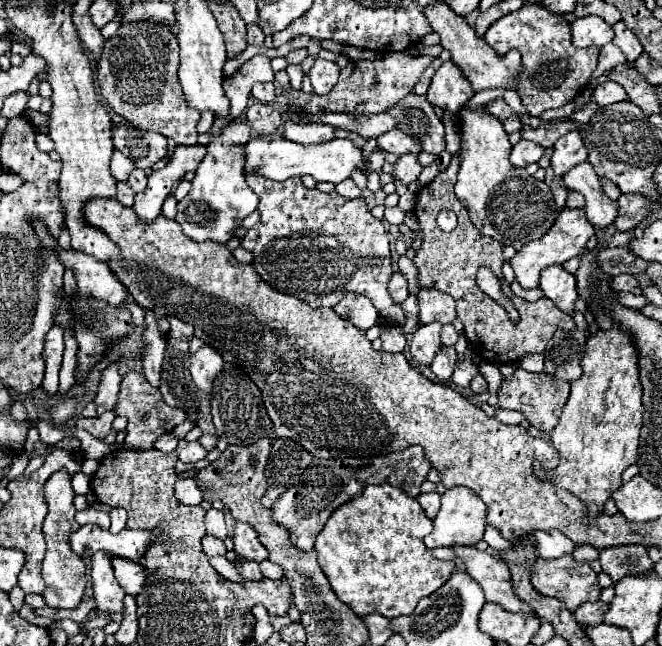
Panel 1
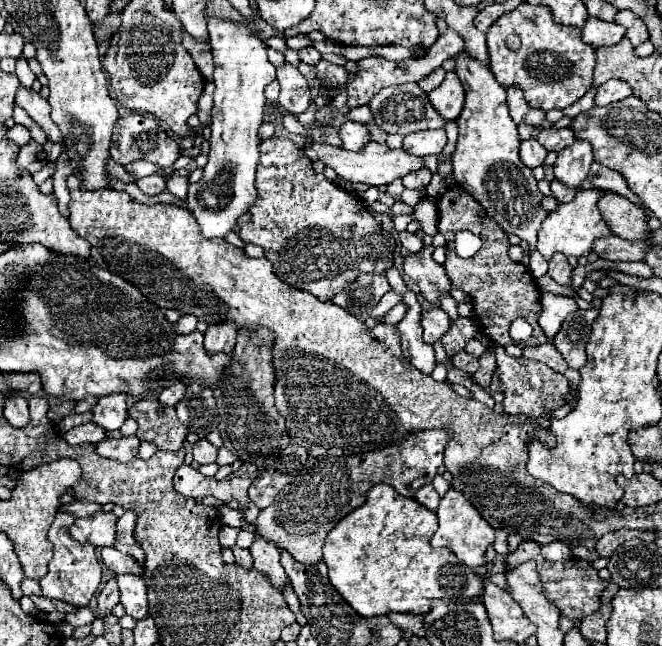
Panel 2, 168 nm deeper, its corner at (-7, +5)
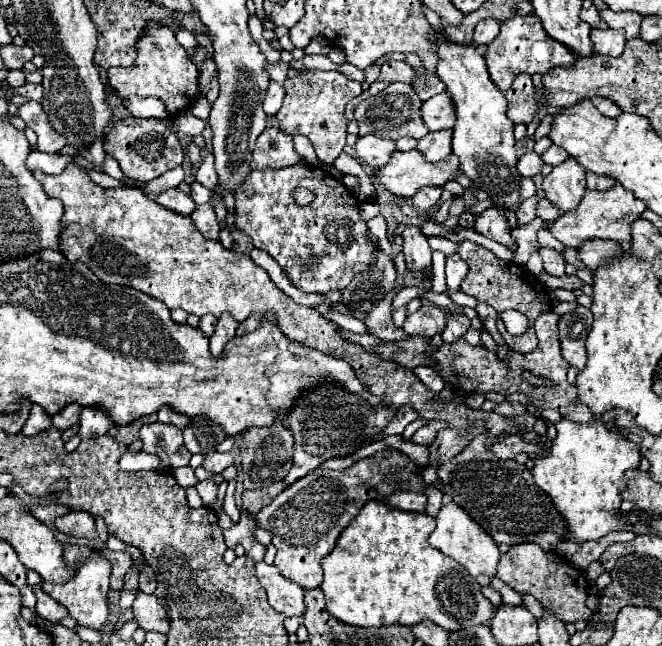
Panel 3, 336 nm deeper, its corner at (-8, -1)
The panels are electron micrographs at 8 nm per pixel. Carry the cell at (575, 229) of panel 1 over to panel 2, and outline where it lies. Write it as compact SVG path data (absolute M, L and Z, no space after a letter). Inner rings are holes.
M580 188L578 196L572 202L560 204L554 212L550 212L550 216L544 220L542 230L538 232L538 252L544 256L544 260L550 260L552 254L562 252L564 256L584 256L592 250L592 244L600 238L610 236L610 228L606 226L606 222L602 220L596 202L600 198L600 192L594 188Z

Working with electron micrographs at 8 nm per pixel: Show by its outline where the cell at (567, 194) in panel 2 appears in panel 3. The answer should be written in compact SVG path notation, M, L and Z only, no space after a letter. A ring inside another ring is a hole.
M541 198L541 200L537 202L537 216L539 216L541 220L545 220L545 222L551 222L551 220L555 220L555 218L559 216L559 210L557 210L547 198Z

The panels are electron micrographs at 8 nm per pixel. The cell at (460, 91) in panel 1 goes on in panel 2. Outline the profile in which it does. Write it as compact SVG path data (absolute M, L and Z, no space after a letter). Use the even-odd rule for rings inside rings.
M446 72L444 82L438 88L434 88L428 94L428 98L444 120L456 120L464 104L464 88L456 72Z

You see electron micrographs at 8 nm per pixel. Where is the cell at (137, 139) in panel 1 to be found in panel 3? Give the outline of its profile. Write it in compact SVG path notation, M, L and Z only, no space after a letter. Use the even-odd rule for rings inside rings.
M157 118L115 120L109 134L105 136L105 150L117 158L125 176L141 182L159 178L167 170L181 166L185 160L185 150L181 146L179 136L163 120L157 120Z

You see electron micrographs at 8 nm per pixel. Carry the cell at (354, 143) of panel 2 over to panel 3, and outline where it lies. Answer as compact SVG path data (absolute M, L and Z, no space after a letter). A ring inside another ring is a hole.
M373 134L369 136L361 136L355 144L357 156L371 168L379 168L387 164L387 158L391 158L391 154L397 152L395 142L387 140L387 138L375 138Z

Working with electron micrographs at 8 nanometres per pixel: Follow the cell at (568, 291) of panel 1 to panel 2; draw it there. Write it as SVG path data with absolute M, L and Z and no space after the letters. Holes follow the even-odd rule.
M554 254L548 262L548 276L562 284L562 286L570 286L572 284L572 266L568 264L564 254Z

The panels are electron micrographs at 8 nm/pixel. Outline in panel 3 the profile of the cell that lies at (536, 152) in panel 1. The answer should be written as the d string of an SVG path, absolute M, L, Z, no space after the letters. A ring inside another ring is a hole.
M525 152L517 162L517 170L525 178L533 178L535 174L539 174L541 166L543 166L543 160L535 152Z

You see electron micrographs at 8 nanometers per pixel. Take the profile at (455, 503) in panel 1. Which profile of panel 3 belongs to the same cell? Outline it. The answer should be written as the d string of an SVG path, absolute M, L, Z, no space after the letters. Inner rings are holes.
M455 502L443 506L435 520L437 520L437 528L429 536L429 544L435 546L437 550L441 550L445 556L449 556L455 562L459 562L481 586L489 586L491 580L495 578L497 562L501 558L495 540L461 506L457 506Z

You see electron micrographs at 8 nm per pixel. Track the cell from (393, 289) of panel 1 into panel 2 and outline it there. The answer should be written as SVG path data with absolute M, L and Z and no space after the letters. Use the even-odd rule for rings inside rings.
M390 268L386 278L388 278L390 288L396 294L400 294L402 302L408 306L406 316L396 324L402 354L418 370L422 370L426 374L432 374L436 358L434 358L434 348L422 340L422 326L420 326L422 308L420 308L418 296L406 286L406 282L402 280L402 276L400 276L400 272L396 268Z

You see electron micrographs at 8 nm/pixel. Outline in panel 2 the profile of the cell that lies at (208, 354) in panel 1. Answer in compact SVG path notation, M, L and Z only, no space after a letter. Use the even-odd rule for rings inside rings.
M232 322L208 326L208 330L204 332L204 348L210 356L218 352L234 356L234 344L236 344L236 326Z

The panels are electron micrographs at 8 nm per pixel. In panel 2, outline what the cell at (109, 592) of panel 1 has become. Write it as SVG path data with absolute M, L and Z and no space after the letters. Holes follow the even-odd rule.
M114 574L116 584L120 588L120 604L126 608L136 620L148 616L148 600L146 600L146 586L140 576L134 574Z

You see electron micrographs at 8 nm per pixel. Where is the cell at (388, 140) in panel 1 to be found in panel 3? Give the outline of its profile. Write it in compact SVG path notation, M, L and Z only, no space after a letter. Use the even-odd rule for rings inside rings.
M453 130L431 132L419 140L417 150L425 156L427 162L445 160L451 154L451 136L453 136Z

